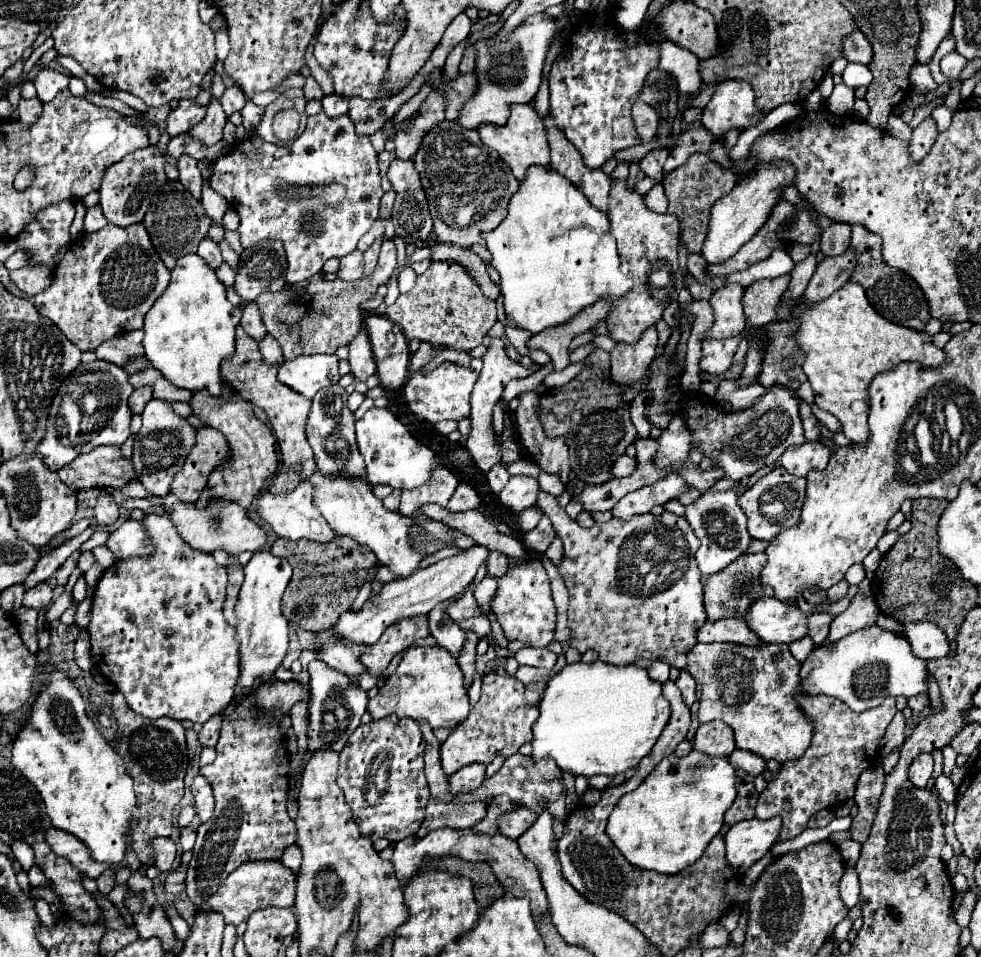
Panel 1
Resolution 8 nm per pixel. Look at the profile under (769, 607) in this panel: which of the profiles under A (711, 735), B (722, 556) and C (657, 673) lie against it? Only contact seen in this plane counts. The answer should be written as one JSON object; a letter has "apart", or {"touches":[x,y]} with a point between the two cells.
{"A":"apart","B":"apart","C":"apart"}

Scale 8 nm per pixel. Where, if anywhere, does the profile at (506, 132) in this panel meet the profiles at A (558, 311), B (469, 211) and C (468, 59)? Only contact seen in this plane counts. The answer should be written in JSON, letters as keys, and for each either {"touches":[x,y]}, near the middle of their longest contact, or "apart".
{"A":{"touches":[531,167]},"B":{"touches":[499,155]},"C":"apart"}

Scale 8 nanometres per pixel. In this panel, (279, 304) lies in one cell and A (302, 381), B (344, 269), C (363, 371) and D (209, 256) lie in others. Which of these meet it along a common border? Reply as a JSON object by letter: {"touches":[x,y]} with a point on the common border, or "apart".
{"A":{"touches":[310,355]},"B":{"touches":[349,281]},"C":{"touches":[354,335]},"D":"apart"}

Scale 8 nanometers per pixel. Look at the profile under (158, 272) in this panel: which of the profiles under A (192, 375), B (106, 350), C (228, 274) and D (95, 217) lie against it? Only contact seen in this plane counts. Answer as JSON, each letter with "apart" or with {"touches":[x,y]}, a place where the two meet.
{"A":{"touches":[158,298]},"B":{"touches":[116,336]},"C":"apart","D":{"touches":[97,230]}}

